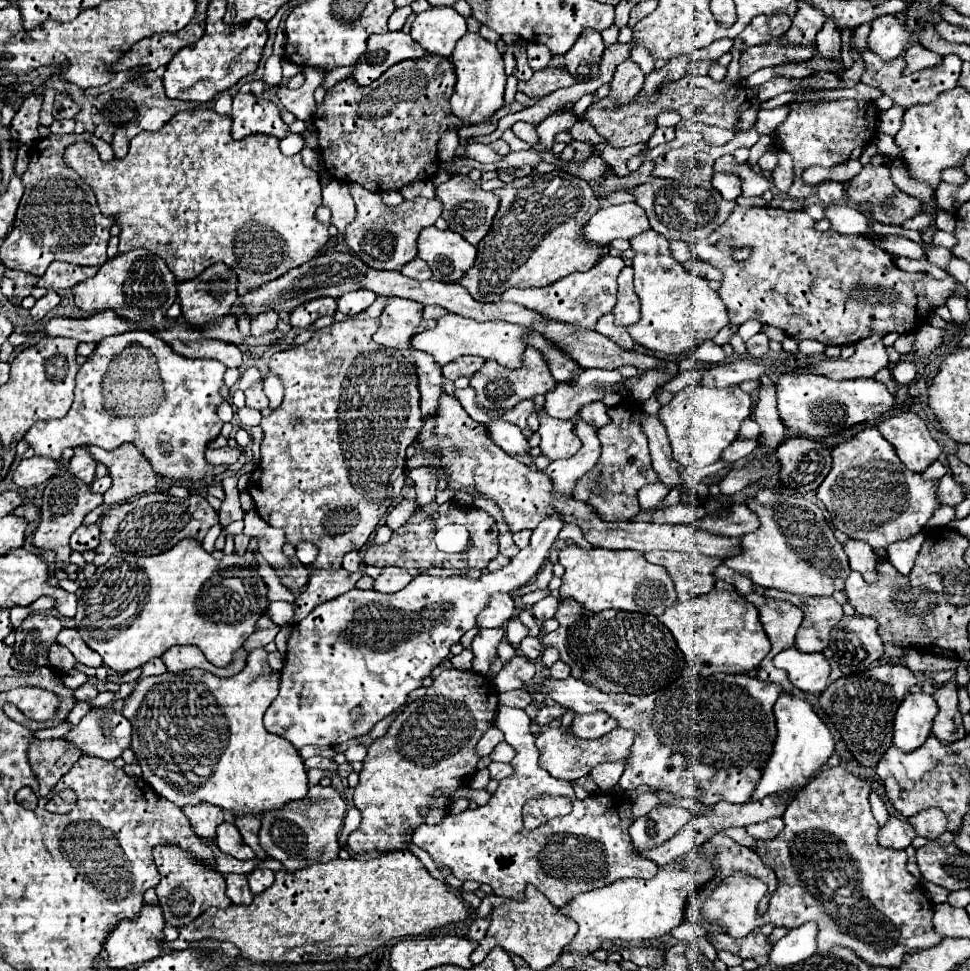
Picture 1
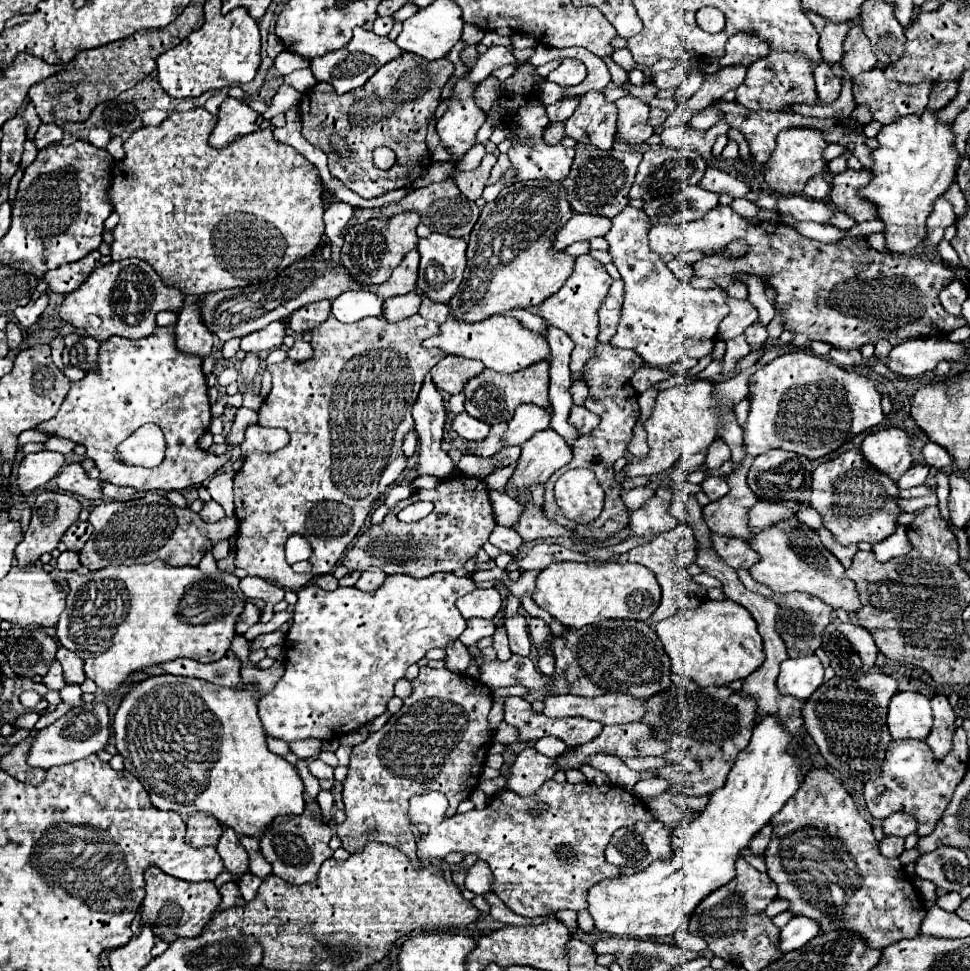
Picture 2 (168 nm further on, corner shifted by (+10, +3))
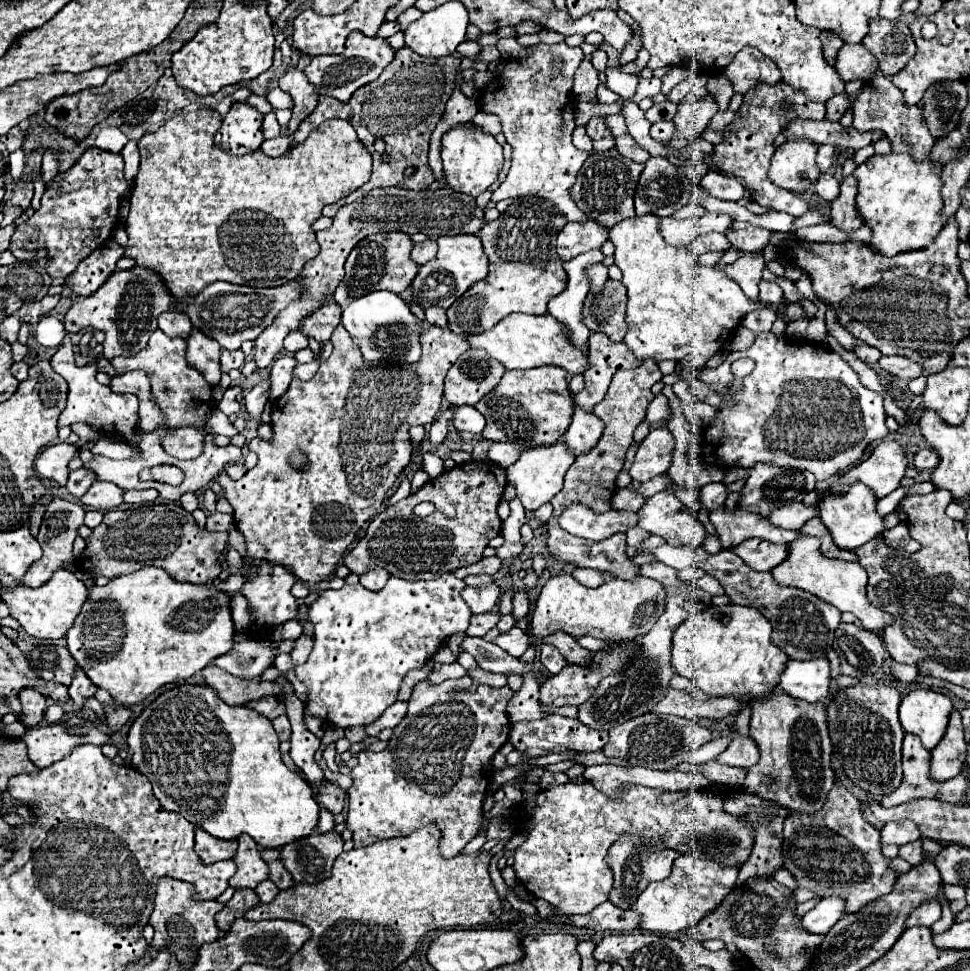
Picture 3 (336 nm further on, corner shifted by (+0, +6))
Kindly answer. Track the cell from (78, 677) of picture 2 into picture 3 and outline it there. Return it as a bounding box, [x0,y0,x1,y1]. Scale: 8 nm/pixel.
[68,668,98,710]

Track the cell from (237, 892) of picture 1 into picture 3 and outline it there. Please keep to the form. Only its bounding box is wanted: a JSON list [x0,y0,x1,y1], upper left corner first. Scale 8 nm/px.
[216,888,258,932]

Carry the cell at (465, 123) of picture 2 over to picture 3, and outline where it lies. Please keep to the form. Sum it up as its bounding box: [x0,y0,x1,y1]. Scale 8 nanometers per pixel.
[442,124,502,198]

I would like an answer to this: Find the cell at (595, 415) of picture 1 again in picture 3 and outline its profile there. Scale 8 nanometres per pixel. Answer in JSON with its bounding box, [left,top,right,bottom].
[562,408,604,456]

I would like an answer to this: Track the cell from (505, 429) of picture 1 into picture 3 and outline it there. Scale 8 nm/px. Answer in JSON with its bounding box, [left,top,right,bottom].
[452,406,484,434]

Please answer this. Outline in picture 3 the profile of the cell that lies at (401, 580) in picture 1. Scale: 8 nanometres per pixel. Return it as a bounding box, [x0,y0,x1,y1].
[360,568,390,592]

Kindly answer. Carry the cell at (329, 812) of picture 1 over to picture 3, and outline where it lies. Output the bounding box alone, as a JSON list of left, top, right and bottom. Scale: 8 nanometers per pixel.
[282,832,344,884]

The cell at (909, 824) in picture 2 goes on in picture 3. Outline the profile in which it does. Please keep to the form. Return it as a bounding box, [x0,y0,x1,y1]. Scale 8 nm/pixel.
[880,820,920,846]

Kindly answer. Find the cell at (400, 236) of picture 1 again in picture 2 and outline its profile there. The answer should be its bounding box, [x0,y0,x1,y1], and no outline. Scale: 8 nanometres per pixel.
[342,211,420,285]

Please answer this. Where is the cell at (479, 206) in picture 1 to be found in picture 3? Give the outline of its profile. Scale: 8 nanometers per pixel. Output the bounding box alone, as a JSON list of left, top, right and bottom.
[254,186,484,368]

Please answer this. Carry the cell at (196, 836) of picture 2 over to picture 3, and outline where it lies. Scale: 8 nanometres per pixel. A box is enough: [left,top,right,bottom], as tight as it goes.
[196,828,238,864]

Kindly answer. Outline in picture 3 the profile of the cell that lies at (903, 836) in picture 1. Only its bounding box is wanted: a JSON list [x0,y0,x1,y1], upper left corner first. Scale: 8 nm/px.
[900,842,922,866]

